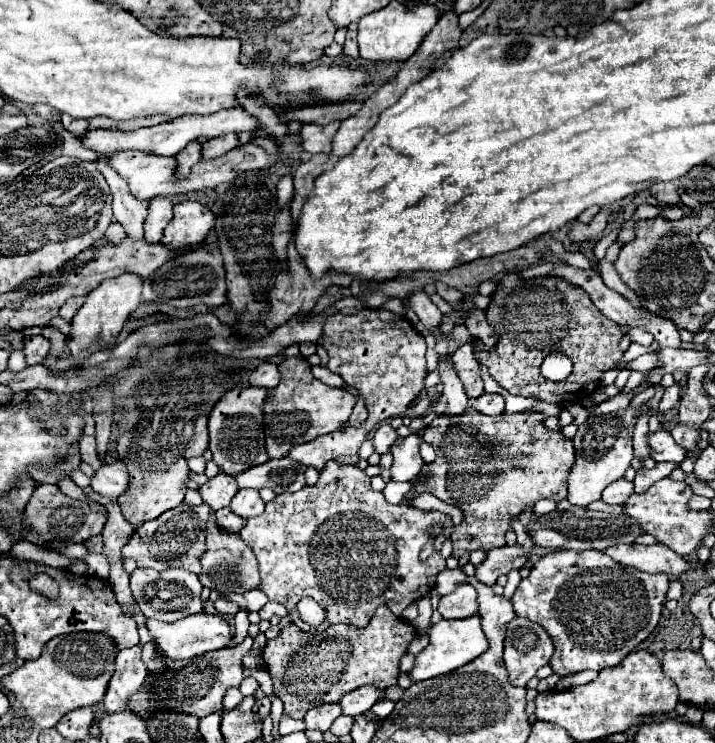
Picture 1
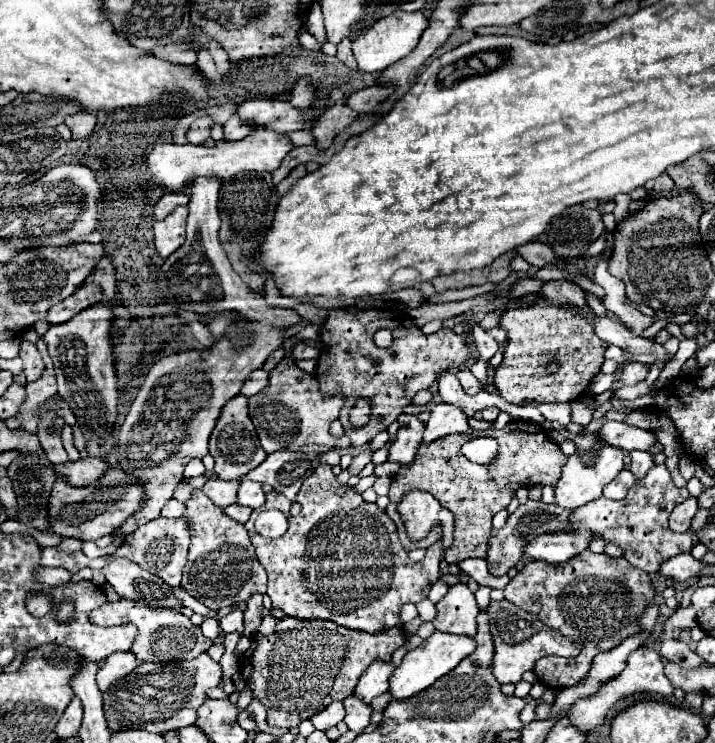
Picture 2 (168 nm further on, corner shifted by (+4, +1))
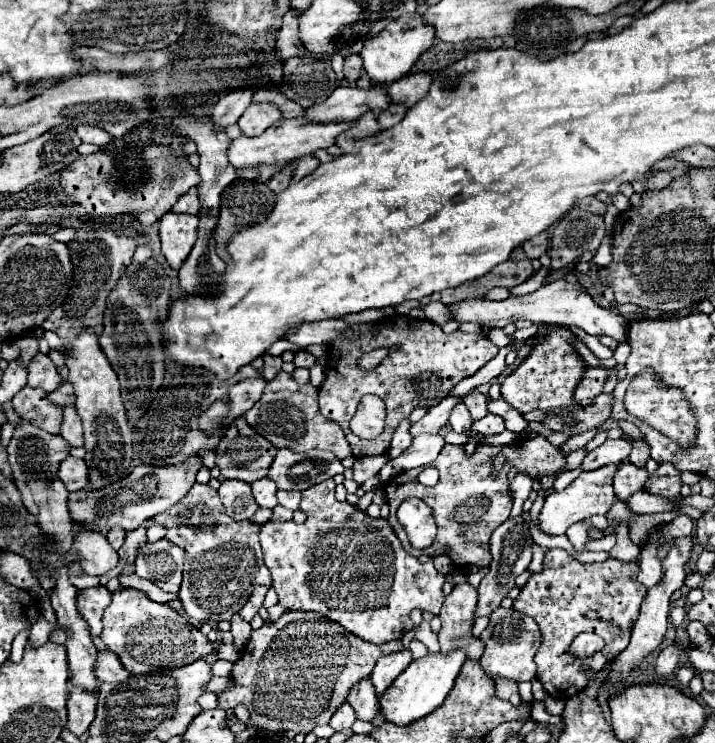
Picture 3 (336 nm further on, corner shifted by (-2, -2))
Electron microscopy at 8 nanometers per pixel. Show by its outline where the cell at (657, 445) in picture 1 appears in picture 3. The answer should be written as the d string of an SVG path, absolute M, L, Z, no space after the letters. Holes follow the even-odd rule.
M613 439L613 441L605 441L601 447L593 449L591 453L587 453L587 457L581 463L583 471L593 471L611 463L621 463L627 459L627 455L631 453L631 443L627 443L625 439Z

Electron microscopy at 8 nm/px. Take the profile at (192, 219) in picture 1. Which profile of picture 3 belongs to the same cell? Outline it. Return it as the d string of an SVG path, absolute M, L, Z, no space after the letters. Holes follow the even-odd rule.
M165 213L159 219L159 237L161 237L161 251L171 265L171 269L179 269L191 247L197 241L197 227L199 219L195 215L177 215Z

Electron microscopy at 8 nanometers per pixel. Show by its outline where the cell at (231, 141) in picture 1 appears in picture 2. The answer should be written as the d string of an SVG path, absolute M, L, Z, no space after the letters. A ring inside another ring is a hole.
M231 116L225 126L223 126L223 140L227 142L235 142L235 140L243 140L247 134L251 132L249 124L245 124L243 120L237 120L237 116Z

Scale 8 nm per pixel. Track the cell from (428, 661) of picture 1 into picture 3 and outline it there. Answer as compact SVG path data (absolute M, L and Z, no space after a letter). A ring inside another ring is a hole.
M451 651L451 655L443 653L425 655L413 661L411 667L407 667L407 671L403 671L399 679L395 679L395 683L391 683L391 687L387 687L387 691L379 699L379 711L383 713L385 721L395 723L399 727L407 727L417 719L433 713L437 707L443 705L445 697L453 689L453 683L463 663L465 663L463 651Z

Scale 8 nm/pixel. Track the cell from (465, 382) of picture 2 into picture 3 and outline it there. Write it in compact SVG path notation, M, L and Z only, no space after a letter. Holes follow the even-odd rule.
M473 389L469 395L465 395L465 405L467 405L469 413L471 413L471 421L473 421L473 423L479 421L479 419L483 419L483 417L489 413L489 411L487 411L487 399L485 399L485 395L479 393L477 389Z

